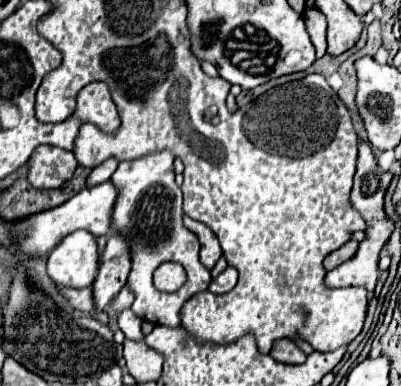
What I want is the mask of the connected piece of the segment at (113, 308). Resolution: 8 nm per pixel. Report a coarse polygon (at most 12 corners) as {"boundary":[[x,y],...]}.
{"boundary":[[127,287],[111,301],[109,327],[117,325],[119,313],[131,307],[133,293]]}

